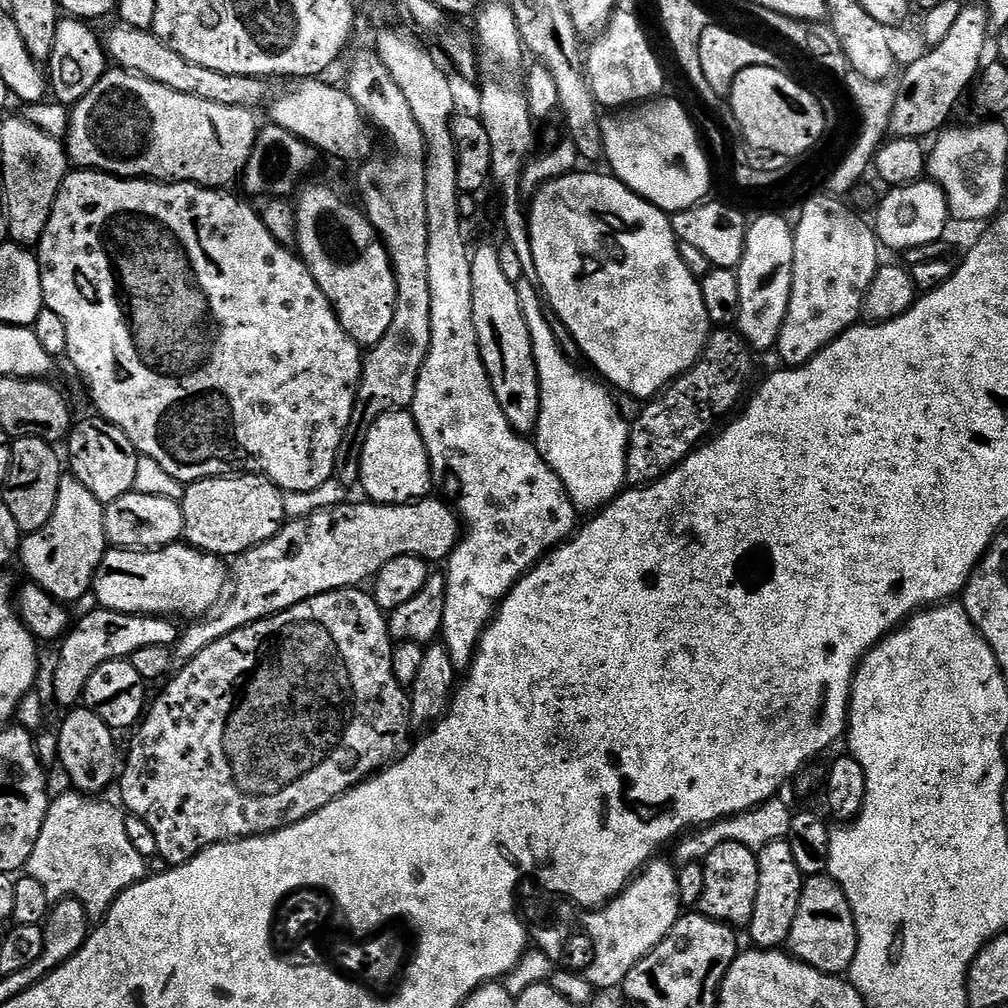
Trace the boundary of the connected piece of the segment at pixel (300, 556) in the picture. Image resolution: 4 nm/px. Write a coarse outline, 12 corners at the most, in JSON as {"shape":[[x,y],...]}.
{"shape":[[442,501],[340,504],[235,557],[230,595],[181,631],[193,660],[234,630],[399,556],[447,561]]}

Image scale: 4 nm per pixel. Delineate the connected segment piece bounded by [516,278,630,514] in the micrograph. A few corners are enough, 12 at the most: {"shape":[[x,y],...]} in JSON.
{"shape":[[520,279],[540,383],[536,449],[577,513],[604,507],[604,440],[630,428],[571,364]]}

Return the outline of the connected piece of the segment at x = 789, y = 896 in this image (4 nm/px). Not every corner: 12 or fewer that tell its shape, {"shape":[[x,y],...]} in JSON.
{"shape":[[787,839],[758,852],[746,932],[760,950],[787,945],[805,877]]}

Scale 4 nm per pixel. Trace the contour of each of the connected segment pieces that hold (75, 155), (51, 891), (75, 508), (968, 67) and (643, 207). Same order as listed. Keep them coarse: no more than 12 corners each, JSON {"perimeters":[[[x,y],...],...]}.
{"perimeters":[[[109,67],[71,105],[69,161],[223,189],[255,111]],[[49,803],[26,865],[100,918],[147,861],[115,804]],[[61,475],[50,522],[20,541],[27,579],[78,602],[110,545],[105,505]],[[987,8],[950,34],[898,80],[893,137],[939,133],[981,75]],[[575,170],[526,212],[551,315],[617,393],[710,321],[669,213]]]}

